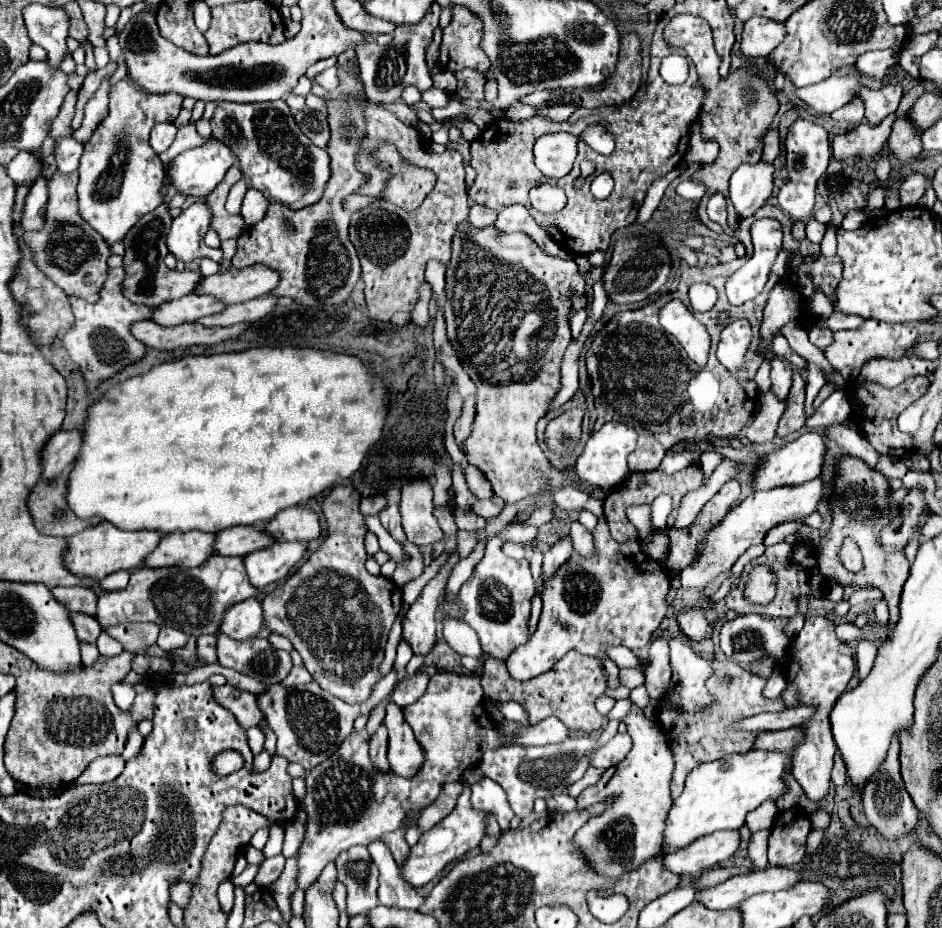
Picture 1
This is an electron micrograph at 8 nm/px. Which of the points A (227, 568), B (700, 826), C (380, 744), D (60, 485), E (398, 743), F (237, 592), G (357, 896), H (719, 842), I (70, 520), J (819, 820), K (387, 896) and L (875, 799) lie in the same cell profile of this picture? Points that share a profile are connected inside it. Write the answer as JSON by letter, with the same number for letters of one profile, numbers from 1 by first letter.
{"A":1,"B":2,"C":3,"D":4,"E":5,"F":1,"G":6,"H":7,"I":4,"J":8,"K":9,"L":10}

